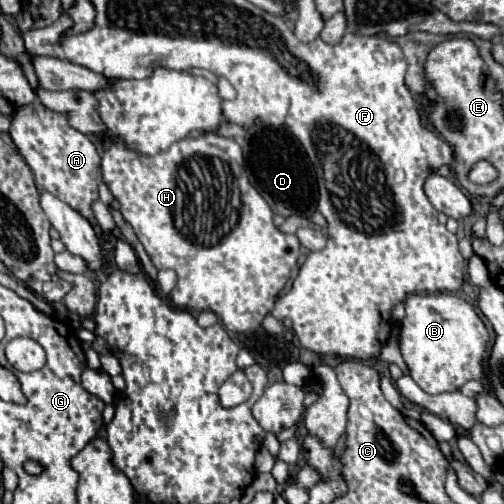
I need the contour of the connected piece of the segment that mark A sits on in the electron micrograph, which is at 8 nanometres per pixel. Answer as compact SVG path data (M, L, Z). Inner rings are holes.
M39 100L27 106L17 106L11 116L9 136L19 154L25 158L27 166L33 170L37 186L55 194L59 200L87 218L91 226L97 226L97 220L93 216L93 202L99 198L101 156L89 136L69 126L69 114L53 112Z

